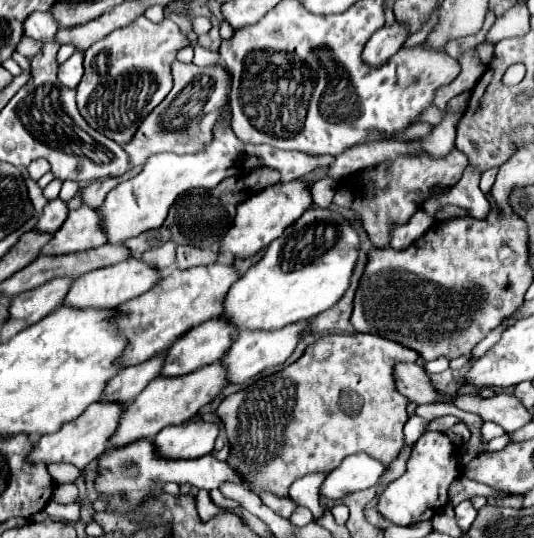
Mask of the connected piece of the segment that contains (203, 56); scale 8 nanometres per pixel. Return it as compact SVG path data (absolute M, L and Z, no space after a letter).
M189 41L189 45L191 45L191 47L193 47L193 51L195 51L195 63L209 65L211 61L213 61L213 63L217 63L217 61L219 61L219 53L211 53L211 51L203 49L197 41Z

